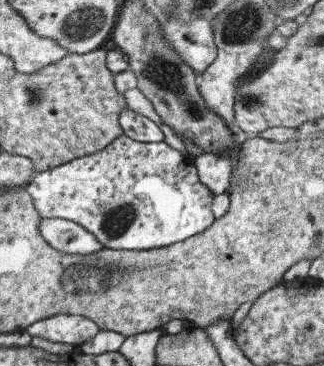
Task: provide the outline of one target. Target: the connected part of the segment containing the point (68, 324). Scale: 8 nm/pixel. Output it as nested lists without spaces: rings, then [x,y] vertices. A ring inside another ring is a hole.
[[[57,314],[28,325],[24,331],[31,337],[41,337],[52,343],[69,343],[76,348],[100,330],[90,319]]]

